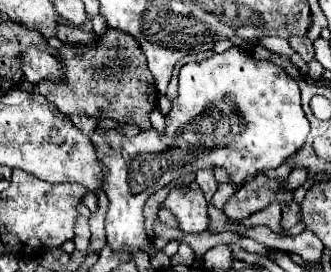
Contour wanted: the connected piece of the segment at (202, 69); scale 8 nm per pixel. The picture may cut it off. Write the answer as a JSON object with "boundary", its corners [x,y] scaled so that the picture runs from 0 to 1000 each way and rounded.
{"boundary":[[[695,173],[665,202],[640,202],[616,224],[562,232],[538,276],[538,349],[520,371],[514,415],[495,430],[502,467],[483,489],[465,467],[447,467],[411,496],[381,496],[356,474],[284,474],[272,489],[296,599],[320,614],[308,636],[308,695],[332,739],[320,783],[320,871],[326,908],[369,923],[381,901],[405,915],[435,915],[459,901],[435,849],[435,746],[441,732],[520,673],[526,658],[592,643],[604,621],[665,614],[689,636],[695,680],[731,680],[737,658],[767,651],[785,629],[816,629],[846,614],[876,570],[888,570],[924,518],[937,482],[931,438],[906,386],[906,320],[900,305],[822,224],[779,224],[725,173]]]}

